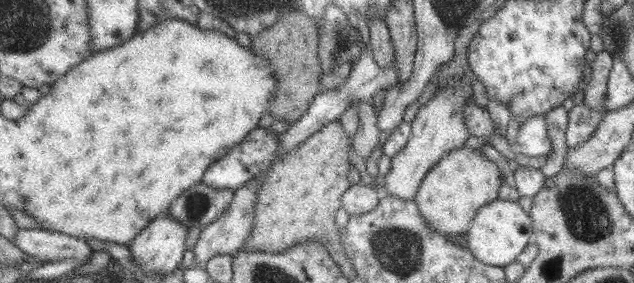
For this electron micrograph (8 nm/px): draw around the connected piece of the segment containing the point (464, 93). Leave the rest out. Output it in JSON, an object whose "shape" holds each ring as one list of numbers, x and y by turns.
{"shape":[[453,77,450,85,443,85,431,99,418,108,410,123,410,135,405,146,391,158,389,174,385,175,381,194,391,195,401,200,411,200,417,192,421,179,450,150,463,146,469,138,462,120,462,108,467,99,472,98,471,83,467,77]]}

